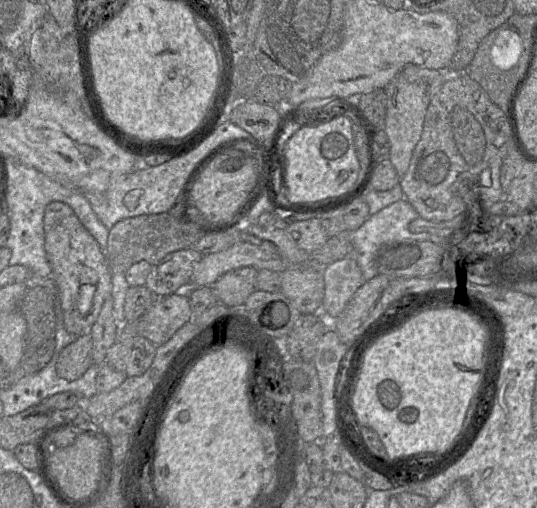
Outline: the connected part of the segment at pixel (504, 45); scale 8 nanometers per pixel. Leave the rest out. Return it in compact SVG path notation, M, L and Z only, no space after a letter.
M506 23L501 25L490 49L490 62L498 70L513 68L520 58L521 38Z

